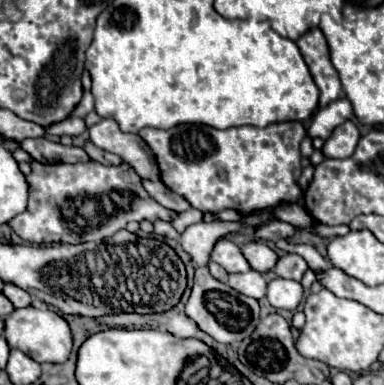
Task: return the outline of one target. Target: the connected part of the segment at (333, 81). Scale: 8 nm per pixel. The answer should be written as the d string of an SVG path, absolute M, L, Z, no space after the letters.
M319 27L309 29L305 35L297 39L297 45L301 49L301 55L321 91L319 107L325 107L327 103L339 99L343 95L343 87L339 83L339 75L331 63L329 57L329 45L325 35Z

